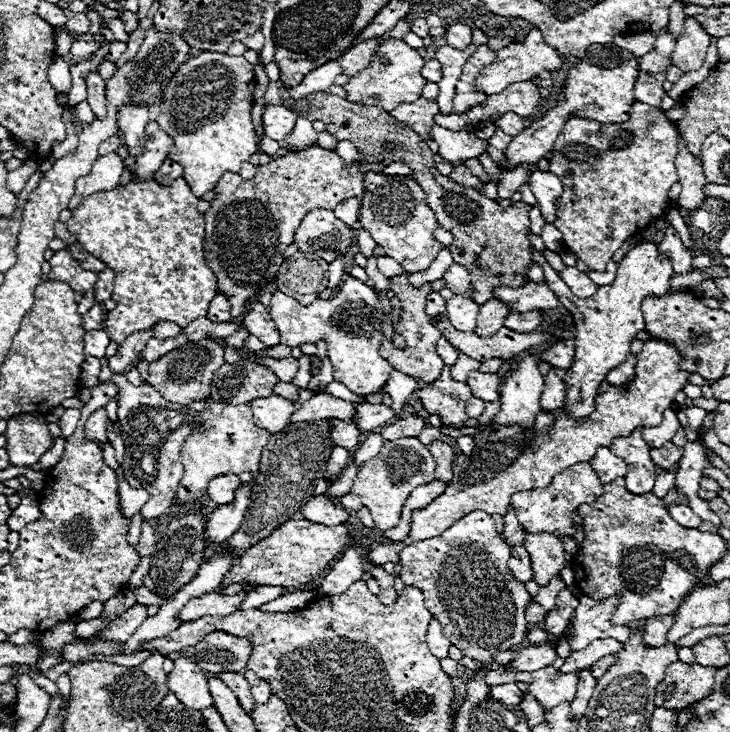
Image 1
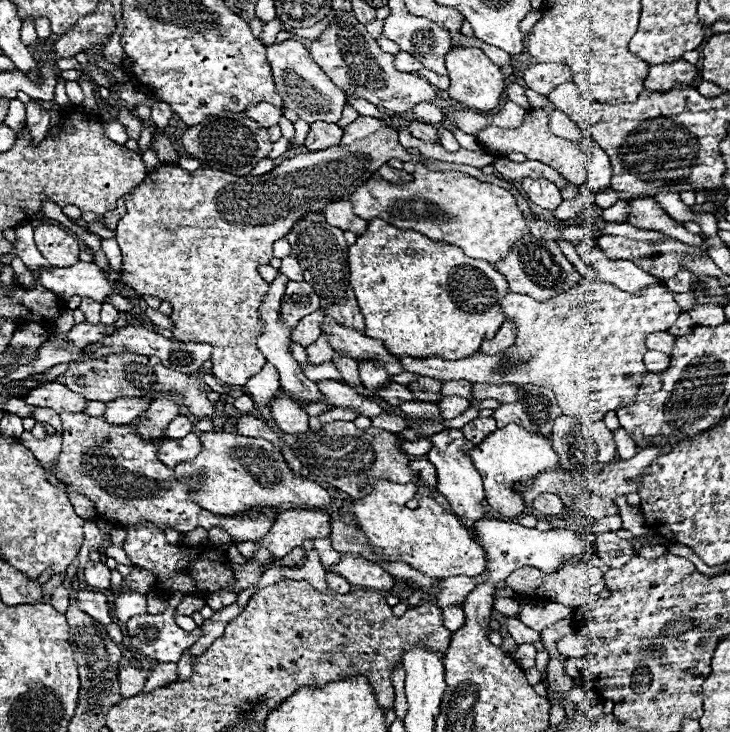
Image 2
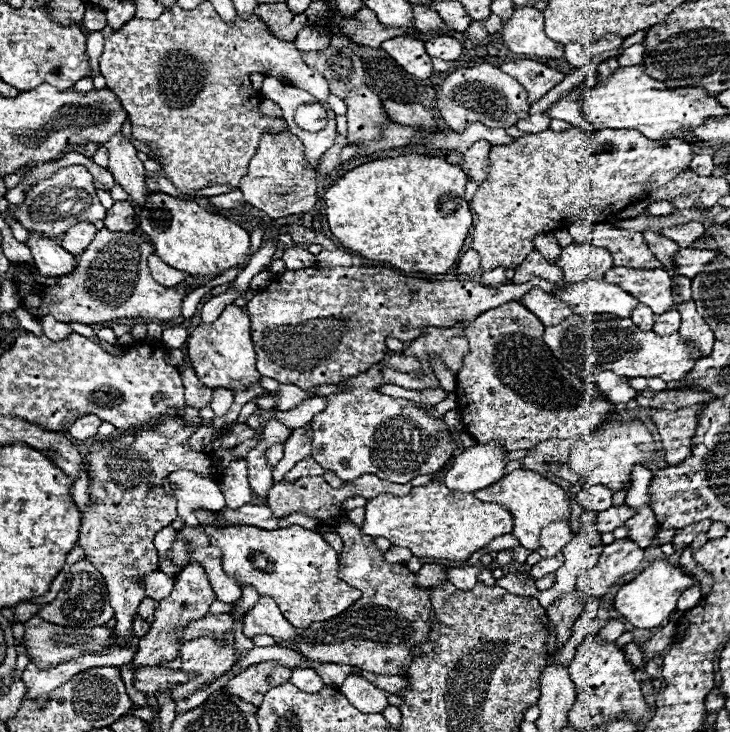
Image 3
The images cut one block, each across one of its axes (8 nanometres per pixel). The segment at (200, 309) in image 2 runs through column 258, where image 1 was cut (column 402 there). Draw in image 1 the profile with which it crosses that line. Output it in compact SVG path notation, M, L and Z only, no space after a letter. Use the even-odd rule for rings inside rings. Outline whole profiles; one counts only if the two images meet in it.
M382 172L364 174L364 194L360 206L360 224L378 246L386 250L406 272L426 270L436 254L440 244L432 238L432 232L438 228L434 212L426 204L426 194L418 182L410 176L386 176ZM406 274L404 276L396 276L396 278L390 278L390 288L392 292L400 298L402 302L402 308L404 308L404 314L402 314L402 320L400 324L396 326L396 332L406 340L408 348L406 350L396 350L392 346L392 320L390 320L390 304L386 300L386 296L380 296L382 304L384 304L384 312L386 312L386 320L384 320L384 342L382 342L382 348L380 348L380 354L384 356L384 360L388 360L394 370L402 370L404 374L410 374L410 376L416 376L422 384L428 384L432 380L436 380L444 368L444 362L440 360L440 356L436 354L436 342L438 338L442 336L440 330L436 330L432 326L432 322L428 320L428 316L424 314L424 306L426 306L426 296L430 294L430 284L422 286L420 290L412 288L408 284L408 278Z

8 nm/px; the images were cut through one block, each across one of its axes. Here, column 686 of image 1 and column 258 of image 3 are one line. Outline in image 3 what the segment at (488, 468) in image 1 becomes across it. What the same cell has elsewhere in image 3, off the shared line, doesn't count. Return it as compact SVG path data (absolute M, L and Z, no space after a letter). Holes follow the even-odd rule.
M236 304L226 306L216 322L200 324L192 330L192 336L188 338L188 358L200 382L208 388L230 388L230 380L240 380L242 384L258 384L260 380L250 338L250 320Z

